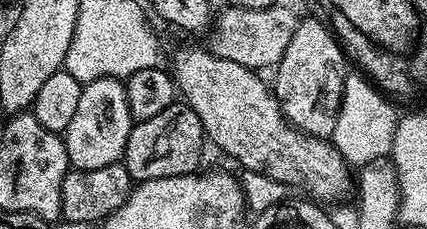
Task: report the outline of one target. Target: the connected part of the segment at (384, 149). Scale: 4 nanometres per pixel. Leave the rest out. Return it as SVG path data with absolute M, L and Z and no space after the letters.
M353 75L345 77L338 123L335 125L331 141L350 166L359 168L391 153L394 132L400 118L388 102L390 100L371 81L363 75Z

